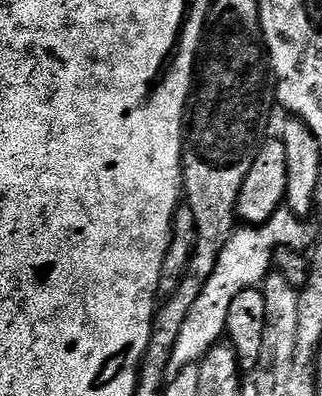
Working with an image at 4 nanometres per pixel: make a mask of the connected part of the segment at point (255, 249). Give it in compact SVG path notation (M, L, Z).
M282 208L262 226L242 226L235 229L223 251L220 252L212 275L204 284L203 291L197 296L195 303L192 304L192 309L188 311L188 315L180 327L176 346L174 346L172 356L169 358L167 370L169 375L179 374L183 368L195 365L205 357L211 347L221 341L225 335L228 308L231 307L232 300L241 291L255 289L261 285L266 275L271 273L274 253L280 246L304 247L306 230L301 224L303 223L288 209Z

